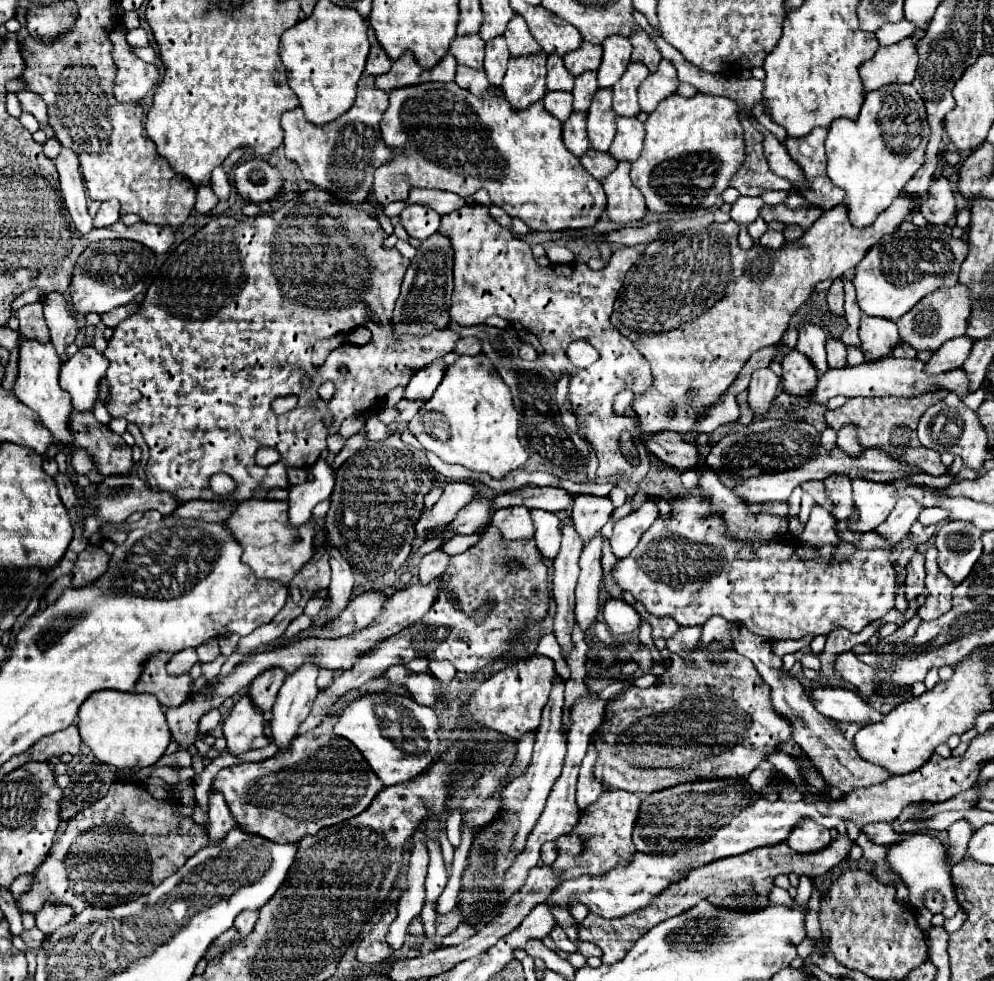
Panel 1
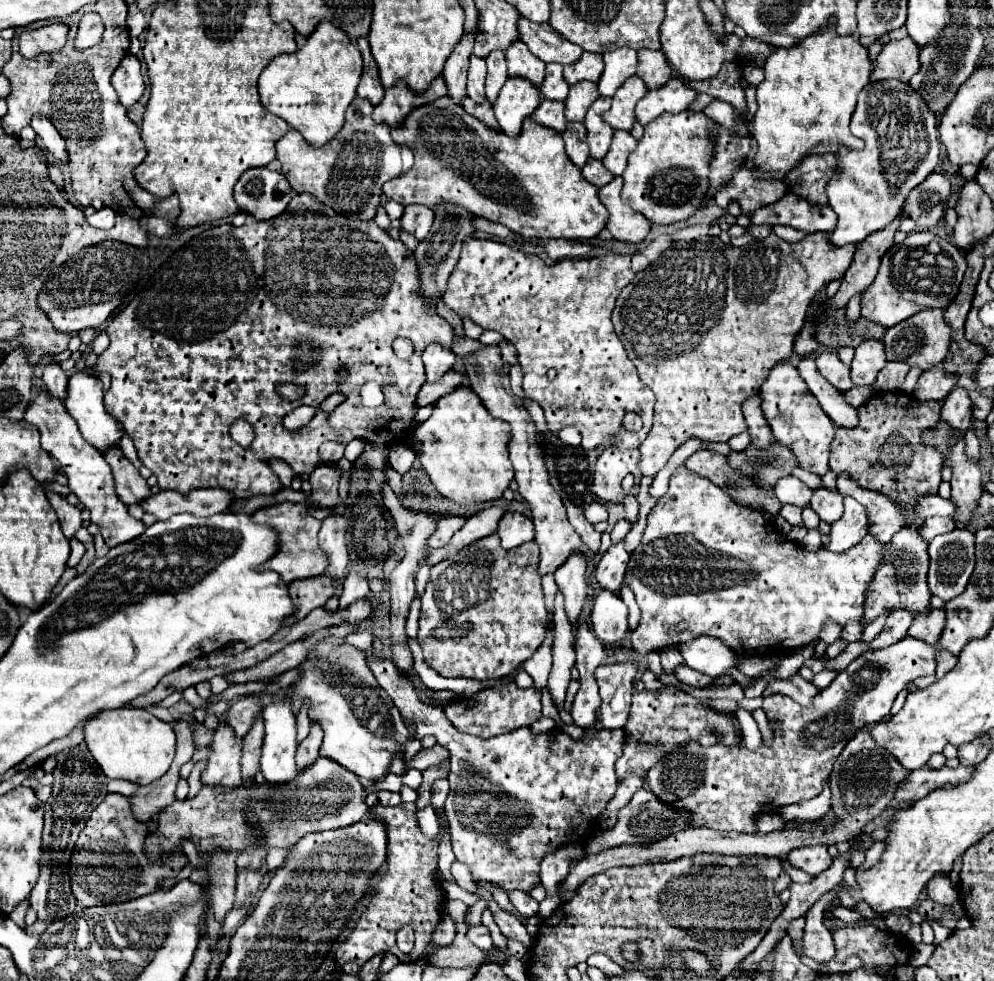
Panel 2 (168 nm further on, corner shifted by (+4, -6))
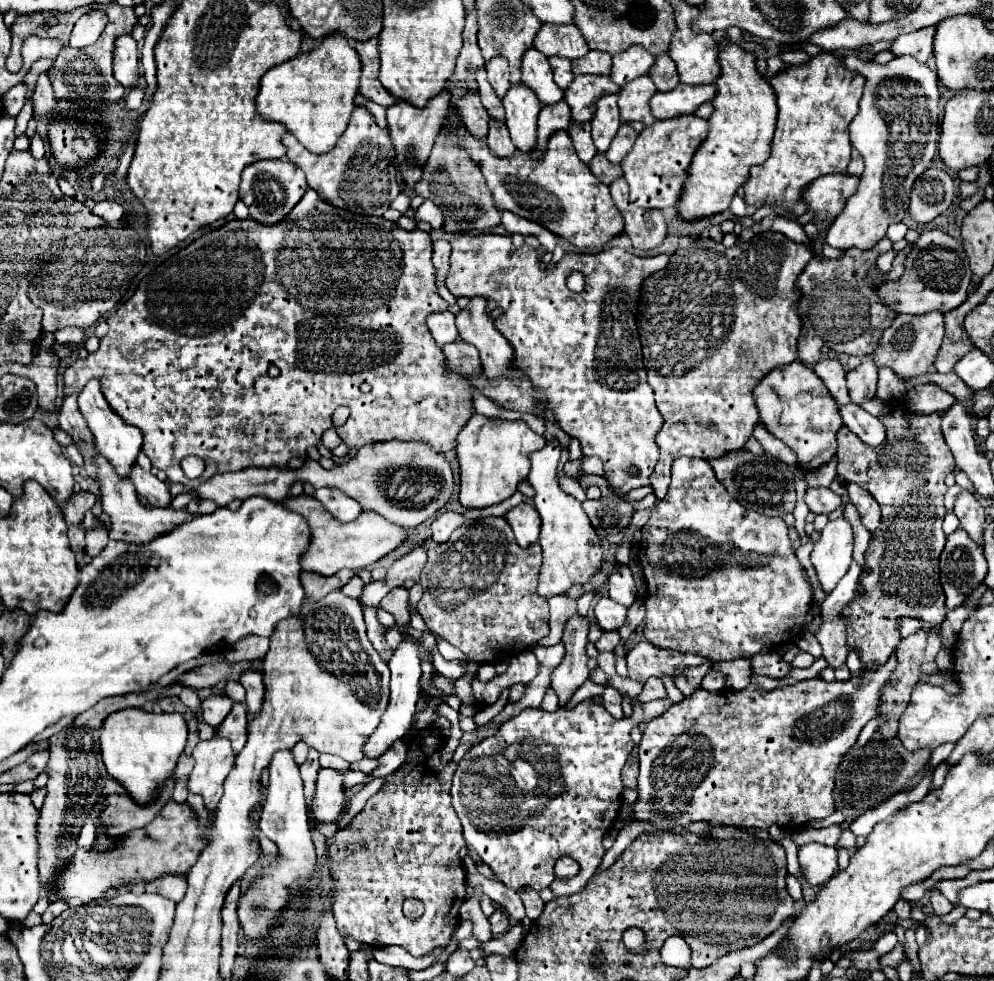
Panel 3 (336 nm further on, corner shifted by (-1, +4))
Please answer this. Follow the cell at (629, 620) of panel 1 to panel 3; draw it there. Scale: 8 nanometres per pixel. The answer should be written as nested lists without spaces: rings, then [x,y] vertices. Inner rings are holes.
[[[601,597],[595,603],[595,619],[597,623],[603,627],[603,631],[615,631],[623,625],[627,609],[623,605],[619,605],[617,601],[611,601],[609,597]]]

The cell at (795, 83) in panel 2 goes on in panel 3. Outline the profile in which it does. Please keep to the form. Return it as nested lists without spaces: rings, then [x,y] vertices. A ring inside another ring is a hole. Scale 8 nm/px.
[[[825,51],[805,65],[777,73],[771,77],[771,85],[779,105],[777,129],[769,159],[751,169],[751,177],[743,187],[745,203],[749,207],[771,207],[775,215],[799,219],[807,211],[803,201],[807,185],[821,175],[847,171],[851,161],[849,123],[859,113],[865,77],[851,73],[841,65],[841,59]]]

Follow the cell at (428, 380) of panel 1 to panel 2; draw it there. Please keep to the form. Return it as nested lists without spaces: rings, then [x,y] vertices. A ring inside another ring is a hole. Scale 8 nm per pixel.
[[[428,345],[422,353],[422,361],[426,367],[426,381],[434,383],[438,381],[446,371],[450,371],[454,367],[456,355],[440,345]]]

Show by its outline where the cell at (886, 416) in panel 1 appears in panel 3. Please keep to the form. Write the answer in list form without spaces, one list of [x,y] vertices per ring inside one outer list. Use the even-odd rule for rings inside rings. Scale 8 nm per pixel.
[[[895,407],[891,415],[883,417],[881,421],[887,429],[887,441],[873,449],[861,443],[859,437],[847,427],[841,427],[837,431],[837,477],[845,483],[857,483],[865,491],[869,491],[883,513],[883,521],[871,535],[869,549],[865,551],[865,571],[861,571],[859,575],[855,597],[841,611],[841,615],[849,619],[847,651],[859,651],[859,657],[865,665],[883,665],[883,661],[891,657],[893,649],[901,641],[897,619],[913,617],[939,627],[945,621],[947,613],[943,587],[939,583],[939,555],[947,541],[947,535],[941,529],[943,517],[947,513],[943,505],[943,495],[947,493],[945,477],[955,469],[955,459],[951,457],[951,451],[947,449],[941,433],[941,415],[913,415],[903,407]]]

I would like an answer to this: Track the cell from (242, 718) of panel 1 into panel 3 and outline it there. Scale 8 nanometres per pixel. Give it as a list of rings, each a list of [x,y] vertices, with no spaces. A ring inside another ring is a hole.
[[[215,735],[211,741],[201,741],[193,751],[195,767],[189,773],[187,789],[193,795],[201,795],[209,811],[213,811],[223,795],[223,781],[233,769],[235,753],[231,741]]]

